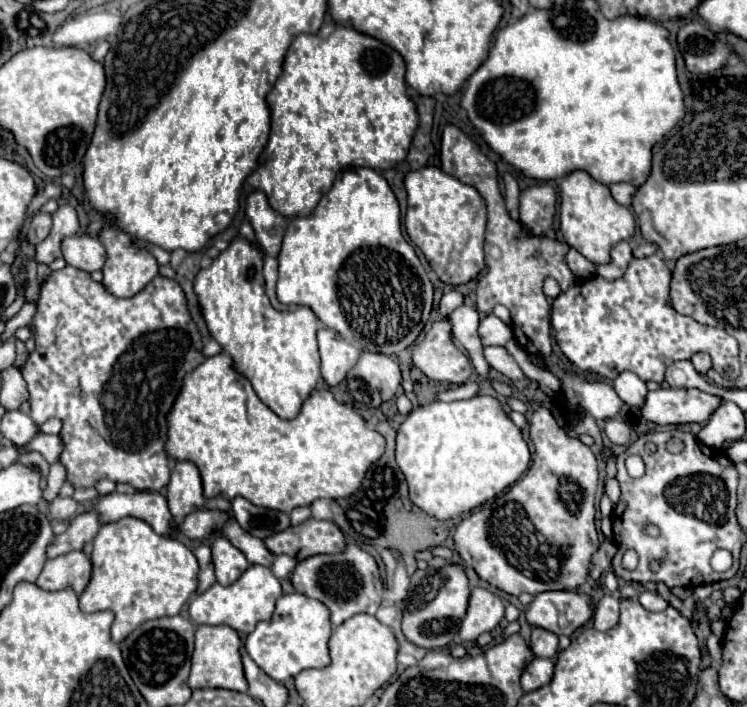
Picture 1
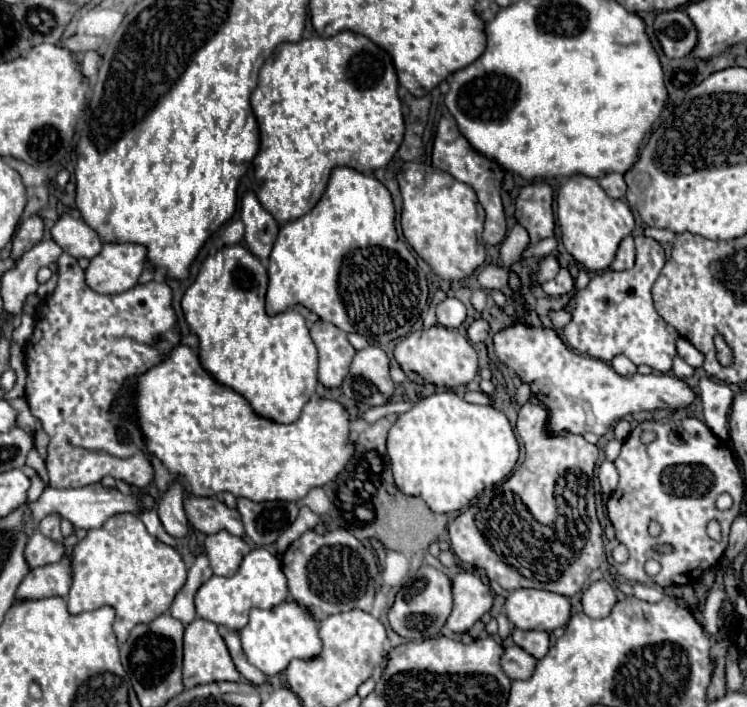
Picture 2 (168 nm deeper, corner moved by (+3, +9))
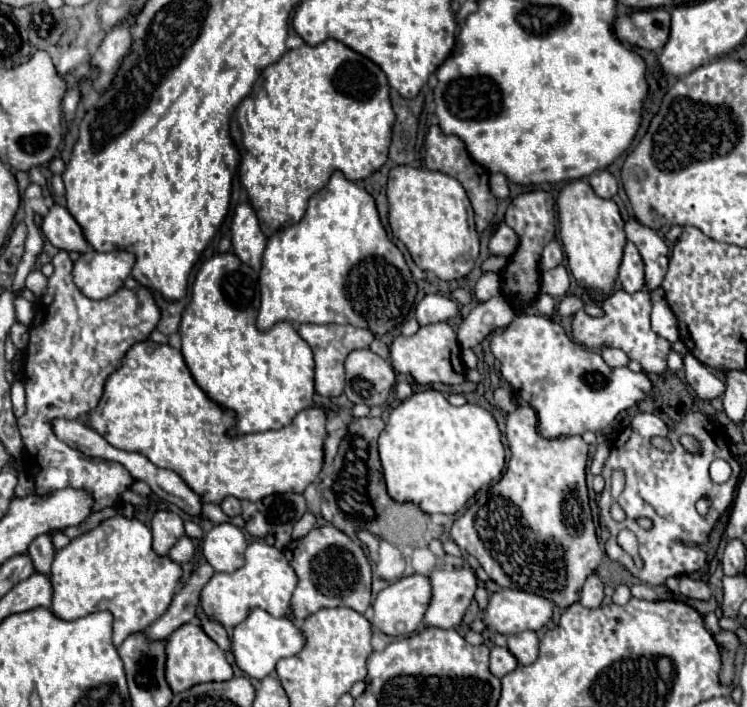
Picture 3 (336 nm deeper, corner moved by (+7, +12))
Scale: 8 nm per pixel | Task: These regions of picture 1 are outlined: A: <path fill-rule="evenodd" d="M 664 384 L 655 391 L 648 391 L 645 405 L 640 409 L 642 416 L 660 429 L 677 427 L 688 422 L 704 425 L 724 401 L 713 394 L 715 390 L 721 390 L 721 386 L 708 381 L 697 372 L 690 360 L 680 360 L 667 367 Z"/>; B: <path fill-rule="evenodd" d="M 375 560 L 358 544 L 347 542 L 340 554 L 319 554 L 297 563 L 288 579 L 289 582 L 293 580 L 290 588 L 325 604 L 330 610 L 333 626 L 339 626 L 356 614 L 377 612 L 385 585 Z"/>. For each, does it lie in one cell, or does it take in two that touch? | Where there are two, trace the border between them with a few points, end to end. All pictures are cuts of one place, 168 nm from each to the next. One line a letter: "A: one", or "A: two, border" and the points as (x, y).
A: two, border (664, 385), (675, 388), (696, 387), (712, 394)
B: one

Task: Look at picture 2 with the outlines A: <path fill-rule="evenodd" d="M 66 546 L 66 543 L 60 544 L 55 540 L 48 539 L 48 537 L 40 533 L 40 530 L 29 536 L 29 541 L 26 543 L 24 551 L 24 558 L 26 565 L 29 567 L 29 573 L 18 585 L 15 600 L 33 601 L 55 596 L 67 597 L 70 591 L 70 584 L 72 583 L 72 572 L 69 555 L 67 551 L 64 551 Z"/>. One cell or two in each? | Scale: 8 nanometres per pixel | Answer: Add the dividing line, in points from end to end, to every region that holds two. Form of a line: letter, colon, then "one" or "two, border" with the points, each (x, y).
A: two, border (67, 554), (58, 562), (44, 564), (29, 570)

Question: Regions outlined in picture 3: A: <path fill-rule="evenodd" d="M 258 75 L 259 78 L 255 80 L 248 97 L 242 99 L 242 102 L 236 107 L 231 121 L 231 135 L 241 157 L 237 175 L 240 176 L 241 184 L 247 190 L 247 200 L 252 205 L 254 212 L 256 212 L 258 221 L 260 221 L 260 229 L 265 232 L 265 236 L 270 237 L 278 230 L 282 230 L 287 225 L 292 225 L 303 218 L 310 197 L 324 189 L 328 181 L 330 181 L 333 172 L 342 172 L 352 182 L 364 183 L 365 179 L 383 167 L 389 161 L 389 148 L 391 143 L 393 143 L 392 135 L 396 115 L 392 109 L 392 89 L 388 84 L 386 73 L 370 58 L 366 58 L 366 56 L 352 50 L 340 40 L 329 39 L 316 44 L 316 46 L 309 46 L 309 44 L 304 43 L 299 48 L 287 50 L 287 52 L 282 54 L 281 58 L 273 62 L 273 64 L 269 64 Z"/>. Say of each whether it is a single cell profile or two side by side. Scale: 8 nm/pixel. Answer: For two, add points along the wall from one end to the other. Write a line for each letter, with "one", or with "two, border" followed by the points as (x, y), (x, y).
A: one

